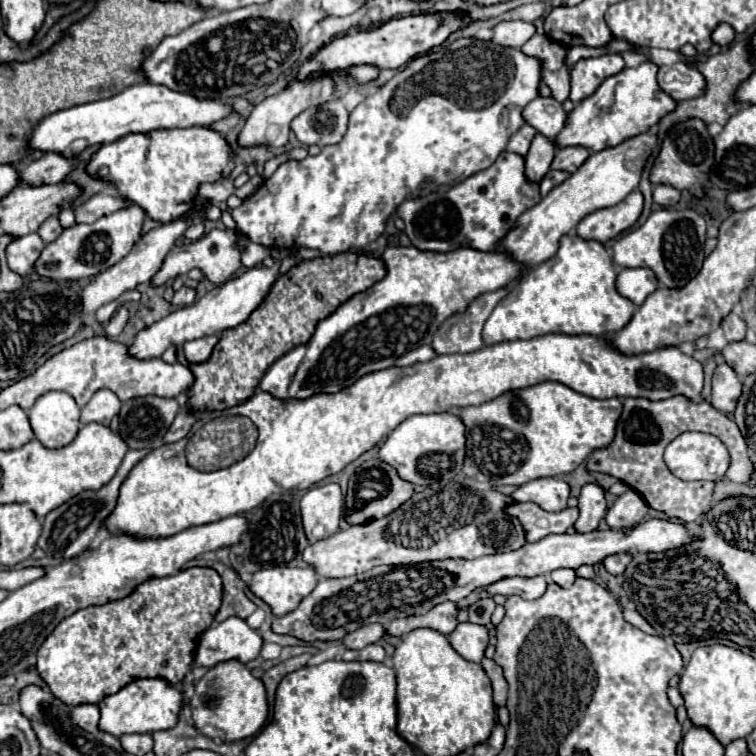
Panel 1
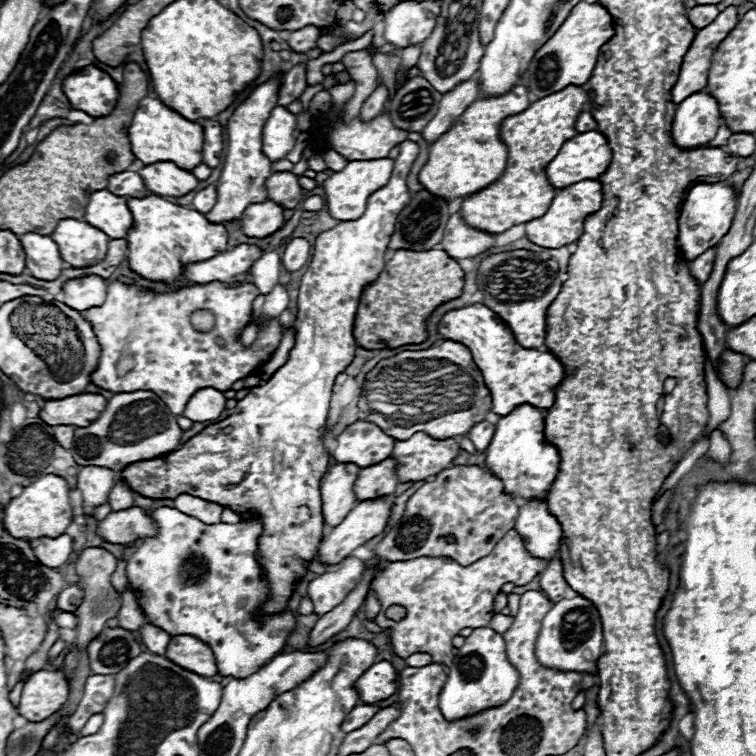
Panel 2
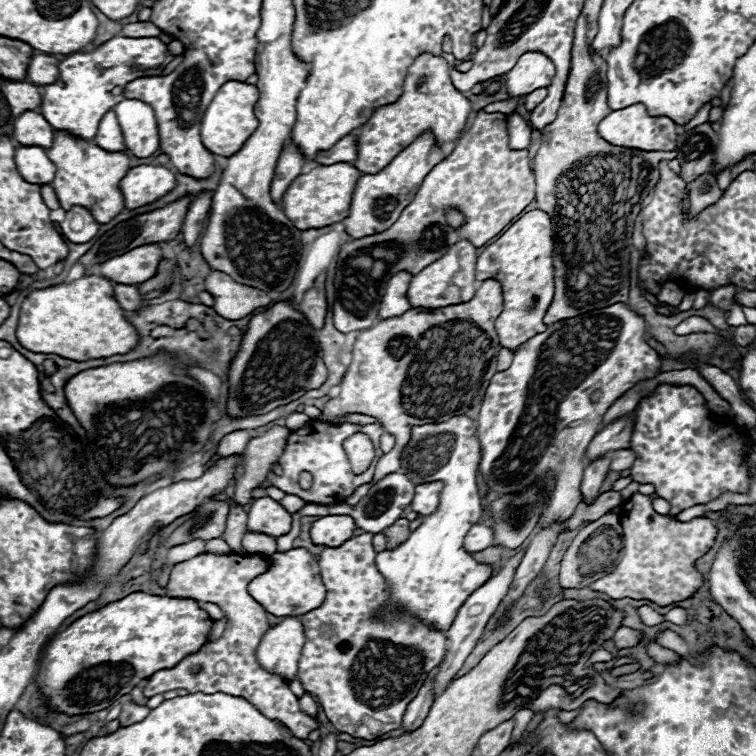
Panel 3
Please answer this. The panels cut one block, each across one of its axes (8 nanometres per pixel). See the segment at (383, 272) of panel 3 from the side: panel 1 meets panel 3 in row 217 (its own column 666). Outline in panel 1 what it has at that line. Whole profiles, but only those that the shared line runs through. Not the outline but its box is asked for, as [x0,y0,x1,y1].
[588,396,754,524]

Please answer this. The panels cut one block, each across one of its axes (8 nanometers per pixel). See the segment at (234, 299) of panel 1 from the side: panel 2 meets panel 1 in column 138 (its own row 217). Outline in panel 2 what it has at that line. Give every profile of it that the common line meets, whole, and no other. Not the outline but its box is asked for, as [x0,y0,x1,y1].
[322,158,394,222]

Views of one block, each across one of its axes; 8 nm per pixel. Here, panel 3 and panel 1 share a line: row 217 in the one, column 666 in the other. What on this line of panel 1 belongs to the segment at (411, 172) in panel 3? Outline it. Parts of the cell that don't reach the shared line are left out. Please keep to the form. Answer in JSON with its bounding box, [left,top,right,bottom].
[104,334,704,540]

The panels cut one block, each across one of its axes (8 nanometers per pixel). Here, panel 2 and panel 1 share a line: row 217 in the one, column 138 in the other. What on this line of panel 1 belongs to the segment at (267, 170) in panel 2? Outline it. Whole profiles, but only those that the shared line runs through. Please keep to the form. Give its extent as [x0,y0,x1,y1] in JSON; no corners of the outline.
[36,206,146,280]

